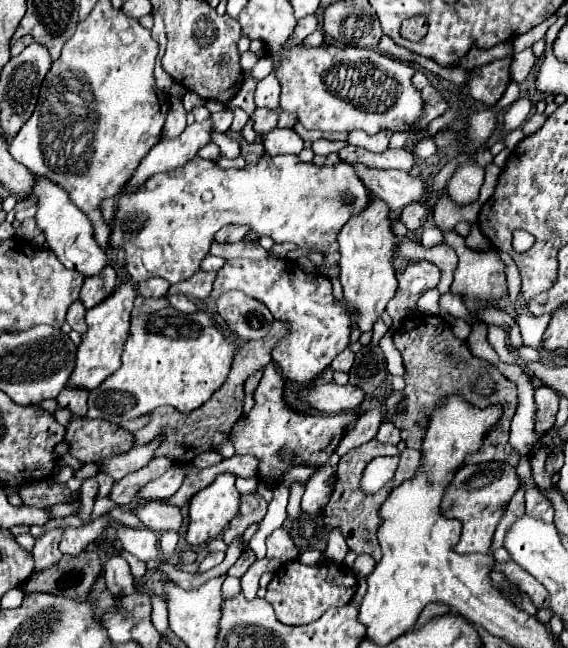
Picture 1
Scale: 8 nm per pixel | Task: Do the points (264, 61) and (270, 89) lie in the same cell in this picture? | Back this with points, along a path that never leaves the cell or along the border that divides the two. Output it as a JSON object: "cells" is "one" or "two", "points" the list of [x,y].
{"cells":"two","points":[[257,82],[260,82],[260,80],[266,78],[266,76],[268,76],[268,74],[270,74],[271,71],[276,67]]}

